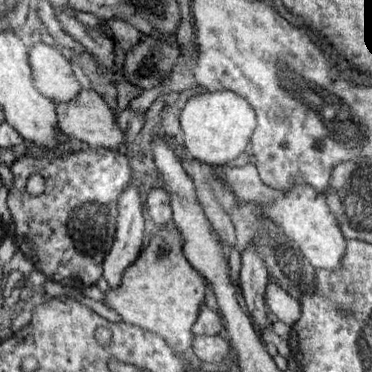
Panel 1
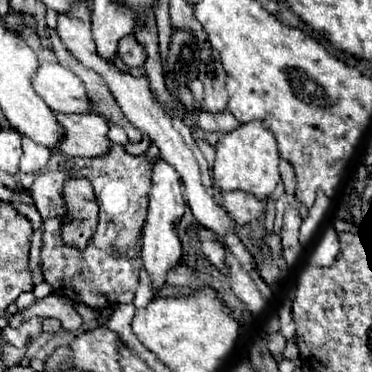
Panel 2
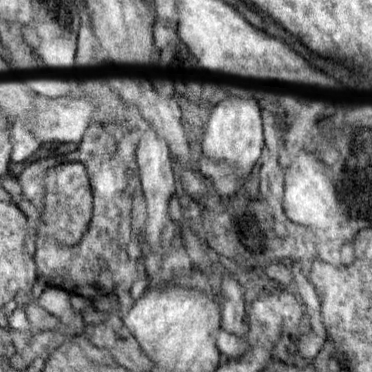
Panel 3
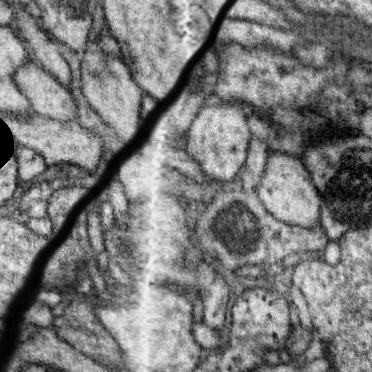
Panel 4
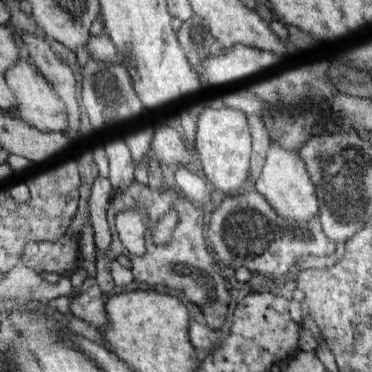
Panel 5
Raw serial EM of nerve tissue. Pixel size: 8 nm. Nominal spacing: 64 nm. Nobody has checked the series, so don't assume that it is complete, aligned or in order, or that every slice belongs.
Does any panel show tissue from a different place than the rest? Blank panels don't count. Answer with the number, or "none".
none

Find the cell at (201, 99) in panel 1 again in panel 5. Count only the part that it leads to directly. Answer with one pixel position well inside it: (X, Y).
(224, 143)

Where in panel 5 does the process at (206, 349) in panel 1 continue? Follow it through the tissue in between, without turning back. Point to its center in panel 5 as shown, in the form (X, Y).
(202, 337)

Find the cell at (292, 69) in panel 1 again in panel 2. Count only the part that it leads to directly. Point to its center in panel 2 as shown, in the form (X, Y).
(336, 128)

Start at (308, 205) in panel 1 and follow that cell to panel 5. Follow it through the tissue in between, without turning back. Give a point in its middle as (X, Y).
(286, 183)

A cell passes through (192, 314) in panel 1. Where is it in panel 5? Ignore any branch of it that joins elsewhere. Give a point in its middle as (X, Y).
(149, 329)

